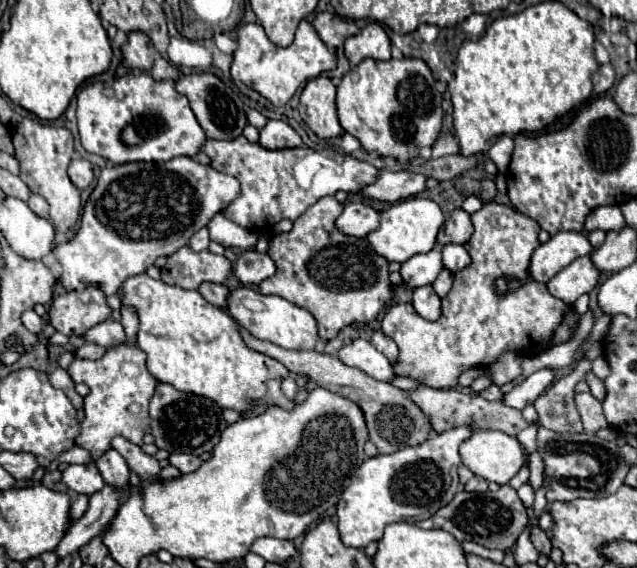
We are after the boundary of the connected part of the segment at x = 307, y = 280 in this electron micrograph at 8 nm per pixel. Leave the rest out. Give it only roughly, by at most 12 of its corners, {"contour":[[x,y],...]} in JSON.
{"contour":[[322,197],[274,235],[258,285],[310,311],[322,341],[394,295],[388,261]]}

